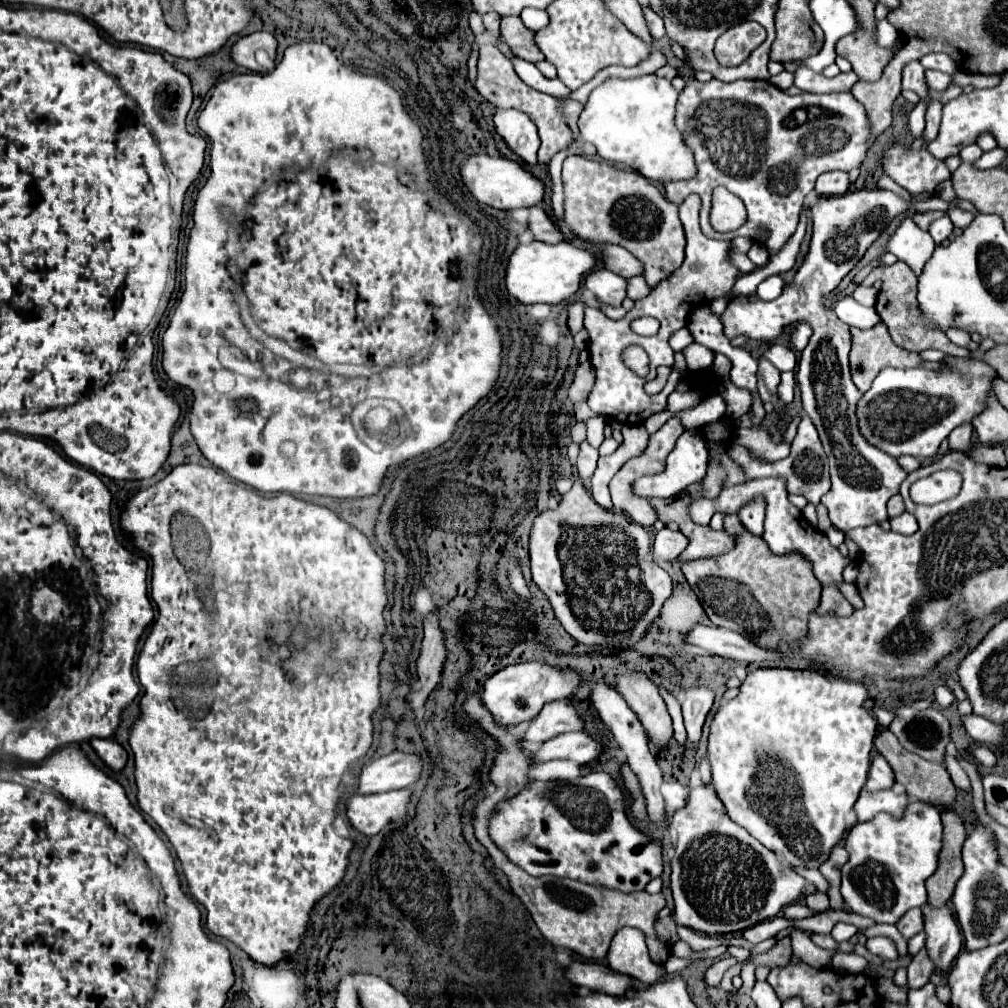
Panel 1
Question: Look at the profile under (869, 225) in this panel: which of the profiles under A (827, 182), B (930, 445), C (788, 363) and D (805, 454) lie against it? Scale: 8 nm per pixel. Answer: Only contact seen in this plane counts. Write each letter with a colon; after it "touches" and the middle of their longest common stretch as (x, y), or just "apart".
A: touches (834, 195)
B: touches (865, 438)
C: touches (796, 362)
D: touches (823, 451)

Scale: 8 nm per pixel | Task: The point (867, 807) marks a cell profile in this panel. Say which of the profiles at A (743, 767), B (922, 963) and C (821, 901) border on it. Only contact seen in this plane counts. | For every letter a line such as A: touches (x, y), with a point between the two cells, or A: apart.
A: touches (856, 801)
B: apart
C: apart

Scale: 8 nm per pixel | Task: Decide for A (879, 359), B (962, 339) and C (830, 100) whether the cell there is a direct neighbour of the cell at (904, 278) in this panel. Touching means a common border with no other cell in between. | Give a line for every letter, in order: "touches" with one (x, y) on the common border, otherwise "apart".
A: touches (893, 340)
B: touches (956, 343)
C: apart

